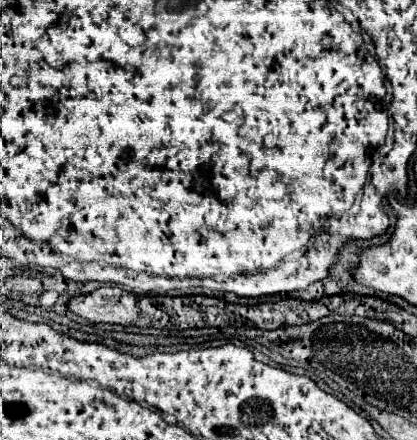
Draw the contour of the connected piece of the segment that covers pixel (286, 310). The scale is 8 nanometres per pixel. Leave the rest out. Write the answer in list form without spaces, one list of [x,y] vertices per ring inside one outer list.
[[[279,299],[275,303],[265,303],[265,305],[253,305],[249,307],[249,321],[253,321],[255,327],[261,329],[279,329],[279,327],[289,327],[289,325],[305,325],[309,321],[315,321],[323,317],[323,307],[329,305],[325,311],[335,311],[333,301],[321,299],[321,301],[299,301],[299,299]]]

